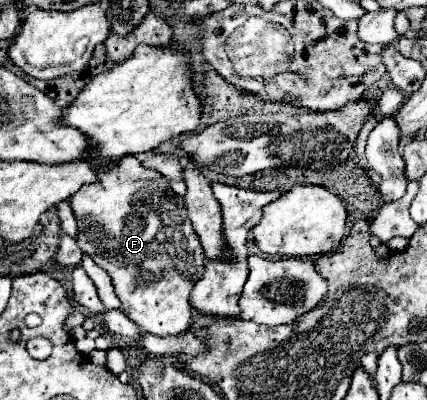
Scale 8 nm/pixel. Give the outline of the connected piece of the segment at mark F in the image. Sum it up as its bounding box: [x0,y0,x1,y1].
[72,156,204,336]

